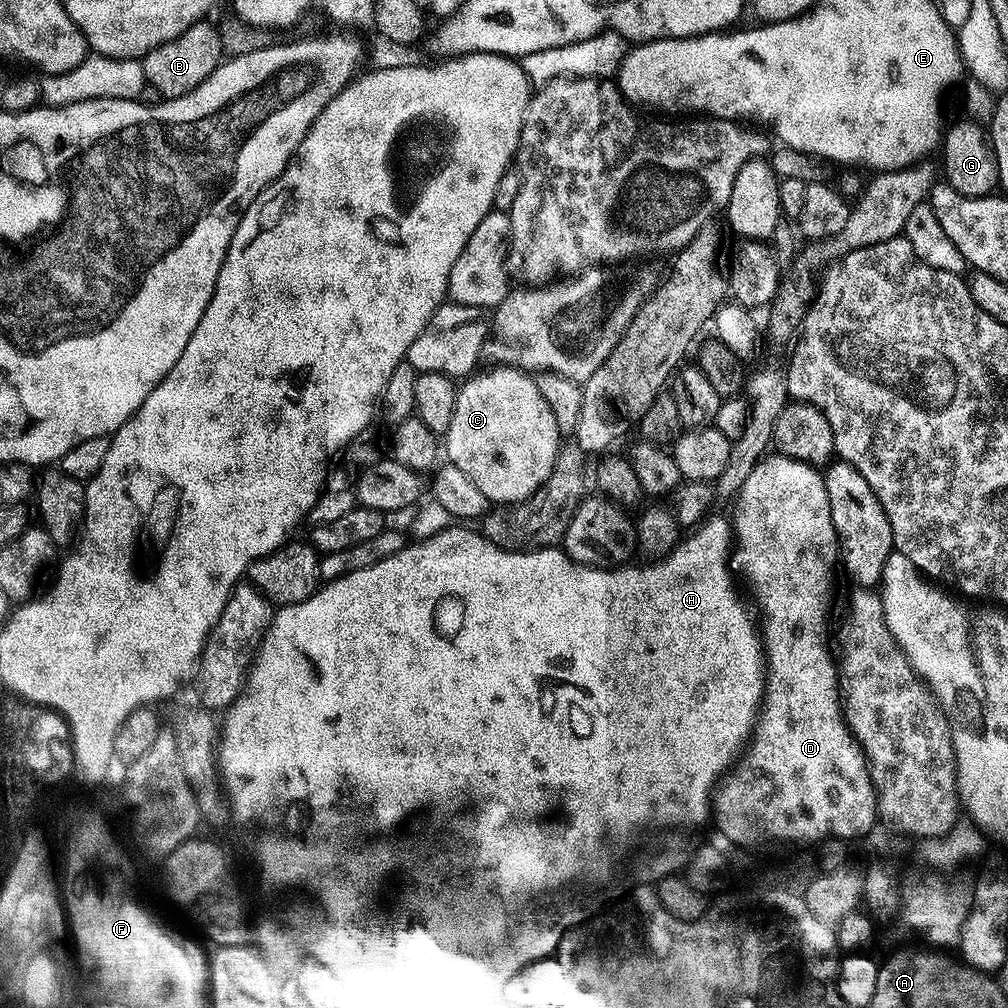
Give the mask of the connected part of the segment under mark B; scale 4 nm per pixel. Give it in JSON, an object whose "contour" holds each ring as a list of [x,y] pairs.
{"contour":[[[201,22],[182,30],[178,38],[150,50],[142,58],[144,79],[154,86],[165,98],[173,100],[192,92],[225,59],[224,43],[220,41],[220,28],[217,25]]]}

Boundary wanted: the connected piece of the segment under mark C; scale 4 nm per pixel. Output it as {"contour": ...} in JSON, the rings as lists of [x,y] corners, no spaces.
{"contour":[[[492,366],[489,372],[477,371],[459,385],[454,402],[454,418],[442,440],[447,463],[458,466],[493,504],[516,504],[533,496],[548,480],[562,447],[562,433],[529,373],[511,366]]]}

